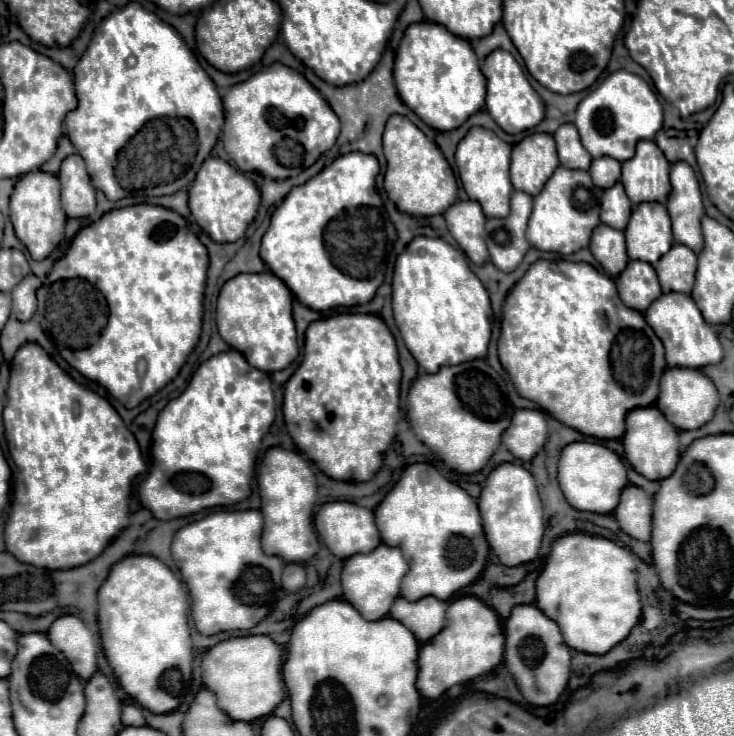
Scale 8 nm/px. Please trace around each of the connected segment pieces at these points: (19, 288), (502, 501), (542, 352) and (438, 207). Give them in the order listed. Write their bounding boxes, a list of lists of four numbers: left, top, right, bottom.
[[13,274,41,320],[479,464,545,566],[499,260,665,438],[383,116,457,216]]

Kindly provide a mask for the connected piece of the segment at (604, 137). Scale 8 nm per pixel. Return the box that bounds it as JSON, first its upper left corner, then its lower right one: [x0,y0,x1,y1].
[575,70,663,162]

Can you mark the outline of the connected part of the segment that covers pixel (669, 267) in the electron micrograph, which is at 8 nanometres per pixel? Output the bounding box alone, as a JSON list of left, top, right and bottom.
[655,244,697,292]

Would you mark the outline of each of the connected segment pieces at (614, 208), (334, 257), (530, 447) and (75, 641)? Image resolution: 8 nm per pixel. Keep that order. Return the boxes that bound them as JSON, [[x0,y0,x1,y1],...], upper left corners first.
[[601,182,633,230],[261,152,387,312],[501,410,547,460],[47,614,97,680]]

